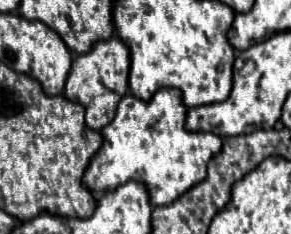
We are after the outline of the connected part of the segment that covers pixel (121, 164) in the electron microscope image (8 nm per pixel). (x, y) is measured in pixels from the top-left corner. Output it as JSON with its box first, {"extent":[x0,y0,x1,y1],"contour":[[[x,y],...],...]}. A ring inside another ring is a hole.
{"extent":[83,88,223,206],"contour":[[[161,88],[159,92],[153,94],[151,100],[141,100],[135,98],[133,94],[123,96],[113,122],[103,128],[103,144],[99,152],[91,158],[91,164],[83,176],[83,184],[97,194],[115,190],[117,186],[127,184],[129,180],[139,180],[147,186],[153,206],[171,204],[177,196],[181,196],[183,192],[191,190],[195,184],[207,178],[207,162],[213,156],[217,156],[223,148],[221,136],[211,132],[191,132],[185,128],[185,120],[187,106],[183,104],[183,94],[177,88]]]}

